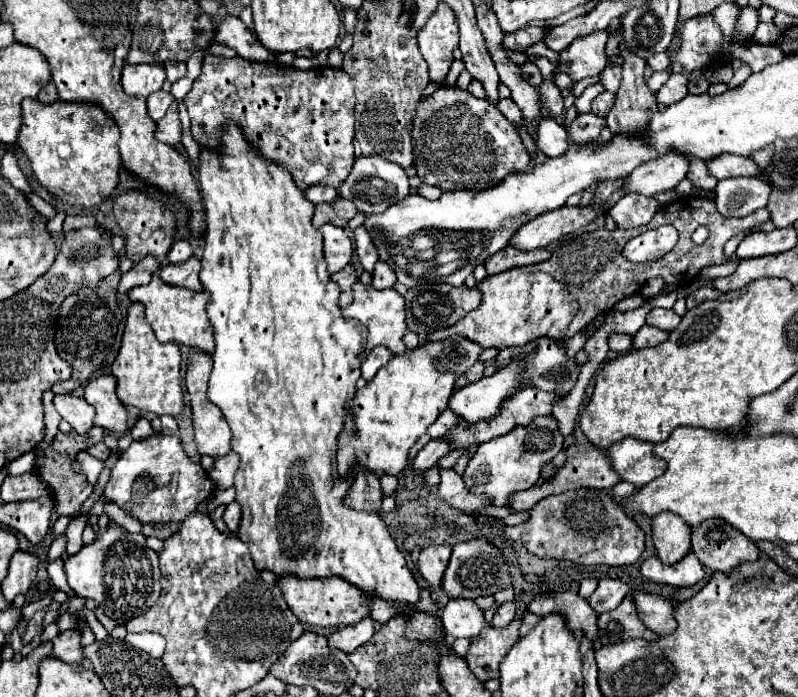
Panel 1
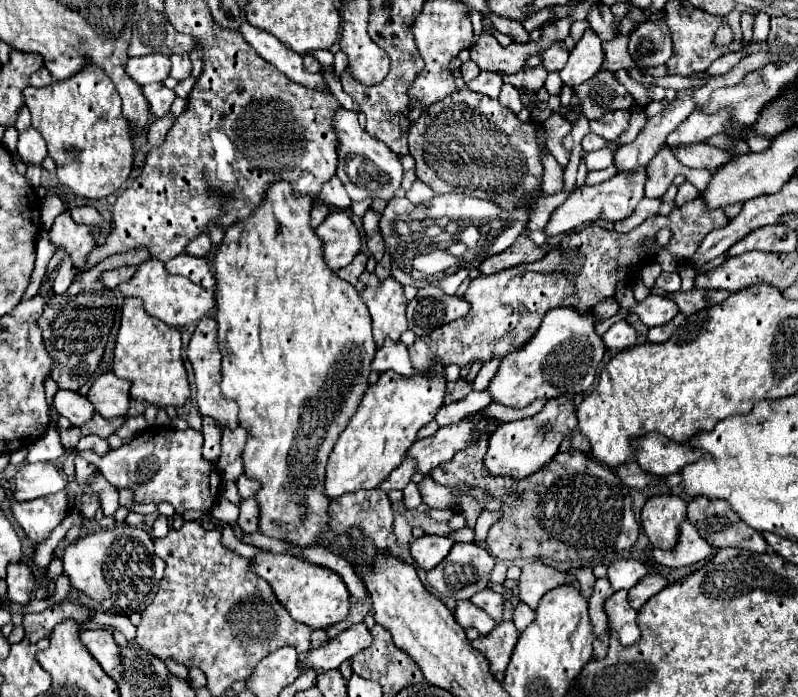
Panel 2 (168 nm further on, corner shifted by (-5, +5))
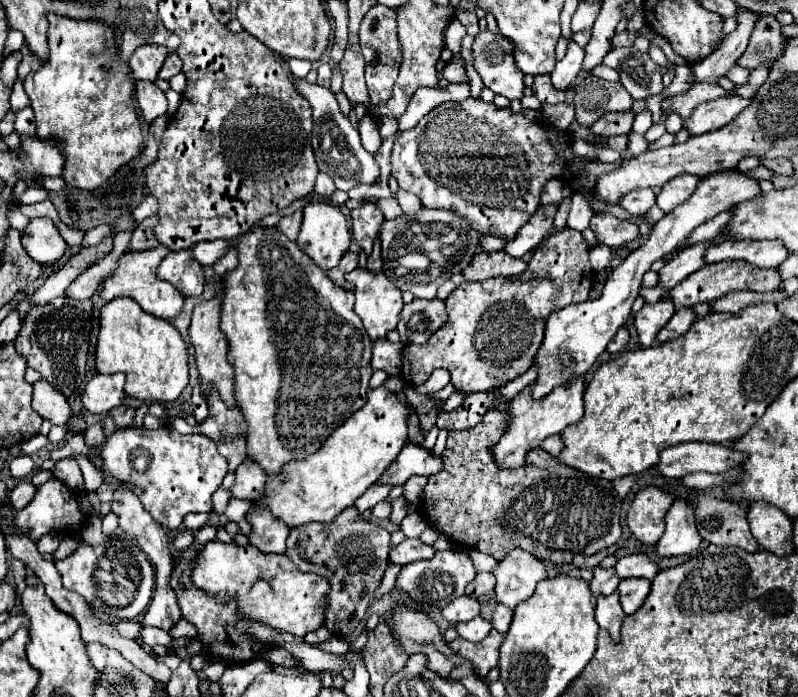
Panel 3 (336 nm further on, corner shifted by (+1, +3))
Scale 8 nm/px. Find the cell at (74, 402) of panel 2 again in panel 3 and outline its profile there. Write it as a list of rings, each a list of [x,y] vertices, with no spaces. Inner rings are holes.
[[[40,380],[34,384],[32,408],[42,418],[46,418],[58,426],[64,426],[72,416],[72,408],[70,408],[68,400],[60,392],[56,392],[50,384],[46,384],[46,380]]]

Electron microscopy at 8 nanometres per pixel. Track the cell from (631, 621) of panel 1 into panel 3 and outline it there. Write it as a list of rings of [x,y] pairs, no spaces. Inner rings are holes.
[[[618,592],[610,594],[610,596],[600,596],[598,604],[596,604],[596,622],[600,624],[600,628],[608,630],[610,636],[614,640],[620,640],[620,626],[622,620],[626,618],[620,600],[618,600]]]

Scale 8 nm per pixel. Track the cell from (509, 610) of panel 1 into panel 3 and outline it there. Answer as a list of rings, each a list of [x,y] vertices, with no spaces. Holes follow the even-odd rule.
[[[460,596],[456,600],[452,600],[444,610],[442,610],[444,618],[450,622],[450,624],[456,624],[456,622],[466,622],[466,620],[472,620],[480,614],[480,602],[472,596]]]

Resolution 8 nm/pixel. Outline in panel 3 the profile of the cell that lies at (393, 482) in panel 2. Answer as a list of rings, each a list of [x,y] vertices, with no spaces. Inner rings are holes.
[[[376,482],[376,484],[372,484],[372,486],[360,496],[354,504],[356,504],[356,508],[360,508],[360,512],[364,512],[366,508],[374,508],[380,500],[388,498],[390,490],[392,490],[390,484],[380,484],[380,482]]]

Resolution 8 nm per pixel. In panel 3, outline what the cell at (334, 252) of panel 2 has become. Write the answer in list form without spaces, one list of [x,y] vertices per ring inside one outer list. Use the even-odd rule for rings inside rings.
[[[310,202],[304,208],[304,220],[302,220],[302,232],[296,240],[300,244],[300,248],[304,248],[304,252],[322,268],[322,270],[330,270],[336,268],[338,262],[342,260],[342,256],[348,252],[348,246],[352,242],[352,234],[348,230],[346,218],[344,214],[328,204],[328,202]]]

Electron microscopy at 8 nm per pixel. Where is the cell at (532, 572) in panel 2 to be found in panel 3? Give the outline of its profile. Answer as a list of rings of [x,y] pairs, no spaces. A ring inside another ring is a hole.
[[[514,550],[506,560],[498,562],[496,570],[496,600],[508,608],[516,608],[520,602],[534,594],[536,582],[548,578],[544,564],[530,552]]]

